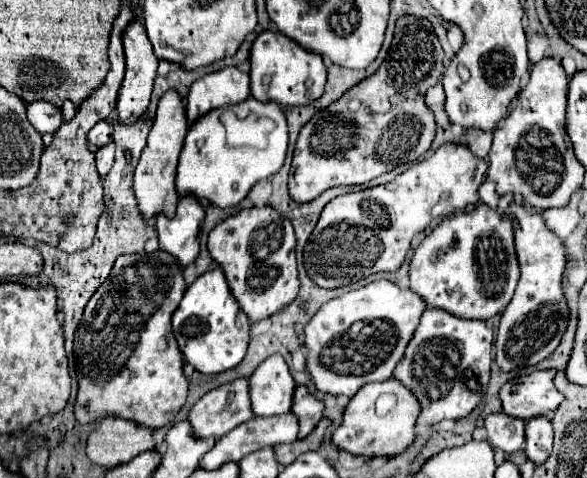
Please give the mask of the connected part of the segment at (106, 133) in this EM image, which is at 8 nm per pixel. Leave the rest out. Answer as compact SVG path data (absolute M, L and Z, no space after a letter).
M99 121L91 131L89 131L89 143L95 147L103 147L113 141L113 127L109 121Z

